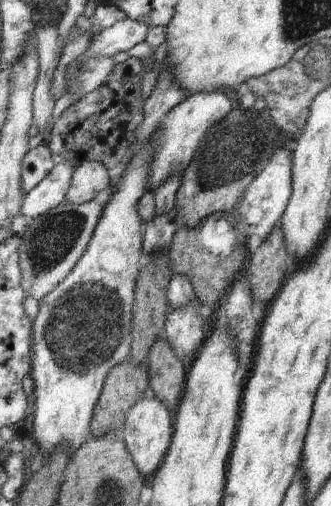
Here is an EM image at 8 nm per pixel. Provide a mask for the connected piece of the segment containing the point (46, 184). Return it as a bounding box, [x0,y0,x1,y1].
[21,162,76,220]

